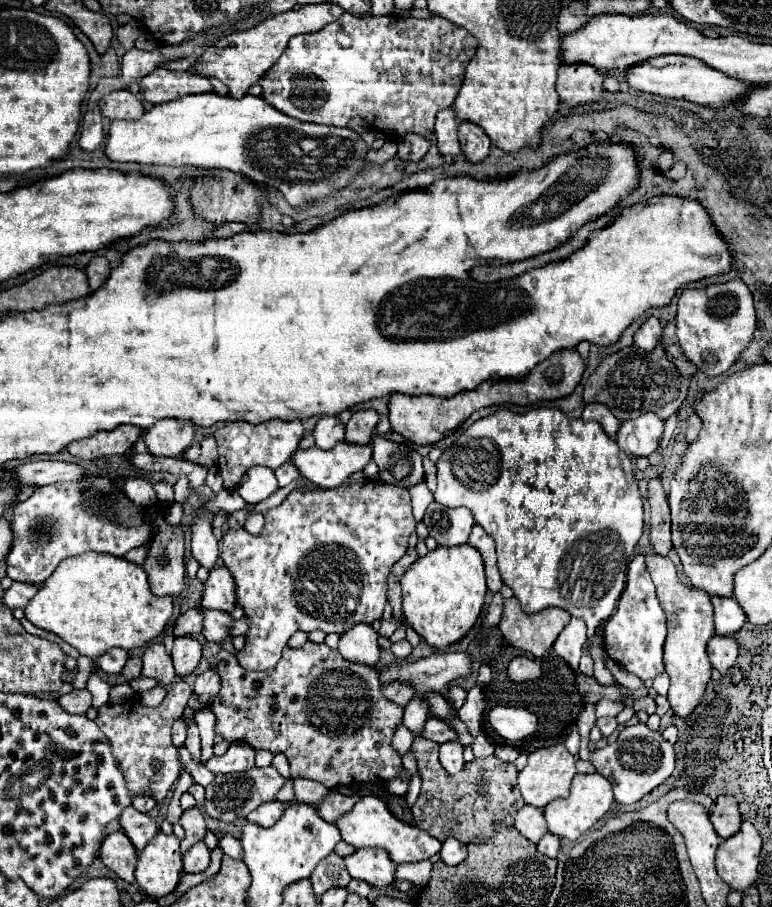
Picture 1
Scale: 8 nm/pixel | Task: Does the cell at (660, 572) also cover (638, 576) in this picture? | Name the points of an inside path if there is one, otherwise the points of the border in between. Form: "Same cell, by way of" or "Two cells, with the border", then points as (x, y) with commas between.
Two cells, with the border (644, 555), (647, 570), (656, 586), (658, 599), (663, 610), (666, 612), (667, 635), (663, 653)

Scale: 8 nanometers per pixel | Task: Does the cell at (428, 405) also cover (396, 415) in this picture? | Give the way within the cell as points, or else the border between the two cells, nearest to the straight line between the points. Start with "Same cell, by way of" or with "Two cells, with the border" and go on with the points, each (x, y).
Same cell, by way of (409, 411)

